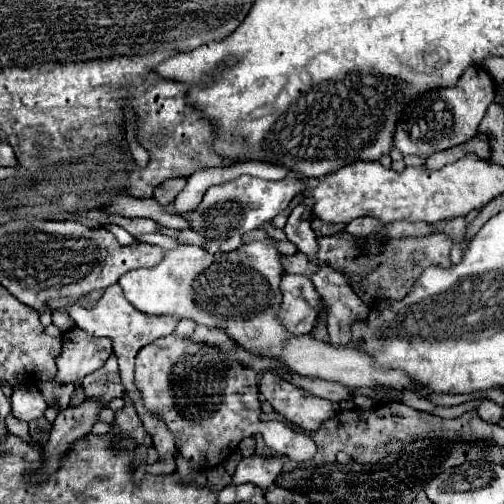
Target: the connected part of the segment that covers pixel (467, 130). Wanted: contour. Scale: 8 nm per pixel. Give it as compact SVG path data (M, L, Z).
M466 68L452 88L432 88L418 98L418 108L406 108L402 112L394 130L394 146L402 154L418 154L428 158L470 140L478 132L478 124L484 118L488 104L494 100L494 92L496 82L484 68Z

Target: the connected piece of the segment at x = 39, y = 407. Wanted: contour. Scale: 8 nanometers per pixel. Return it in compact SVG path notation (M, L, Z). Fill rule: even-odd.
M25 381L17 385L13 389L10 400L12 414L18 420L24 420L24 422L42 418L44 412L46 412L46 408L48 408L44 396L40 394L40 390L38 390L36 384L32 381L31 384Z

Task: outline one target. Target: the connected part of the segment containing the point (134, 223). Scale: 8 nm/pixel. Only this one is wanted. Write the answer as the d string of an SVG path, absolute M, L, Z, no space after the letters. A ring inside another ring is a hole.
M114 214L114 216L108 216L108 222L106 224L114 224L114 226L122 226L124 230L128 230L132 236L138 236L138 234L146 234L146 232L156 232L158 230L158 224L154 220L146 220L146 218L124 218L120 214Z

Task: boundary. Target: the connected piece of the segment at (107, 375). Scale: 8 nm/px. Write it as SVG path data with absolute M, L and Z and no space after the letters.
M112 354L102 368L88 374L88 378L82 380L82 386L86 388L86 398L96 398L102 404L108 404L112 398L122 398L124 386L120 382L116 356Z

